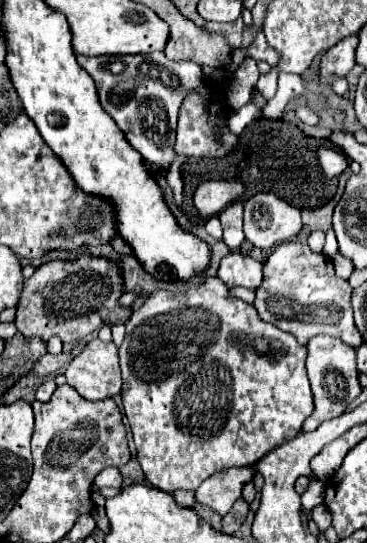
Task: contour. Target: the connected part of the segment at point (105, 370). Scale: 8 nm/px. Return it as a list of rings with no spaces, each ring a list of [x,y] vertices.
[[[88,342],[86,350],[76,356],[66,370],[68,384],[86,400],[104,400],[120,394],[118,348],[114,342]]]

